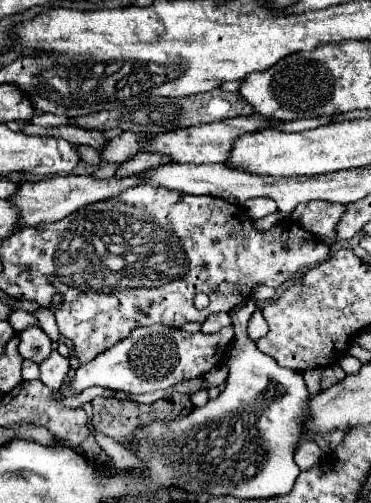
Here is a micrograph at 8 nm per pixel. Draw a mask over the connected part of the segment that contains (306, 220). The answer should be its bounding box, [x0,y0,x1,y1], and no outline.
[294,201,344,239]

